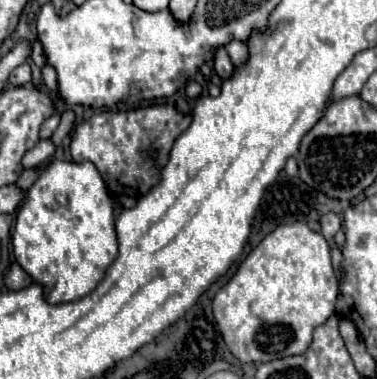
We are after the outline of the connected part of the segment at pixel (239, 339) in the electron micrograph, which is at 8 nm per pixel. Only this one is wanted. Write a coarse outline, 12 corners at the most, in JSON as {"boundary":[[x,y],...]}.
{"boundary":[[278,225],[216,293],[242,363],[302,355],[332,313],[326,239]]}

